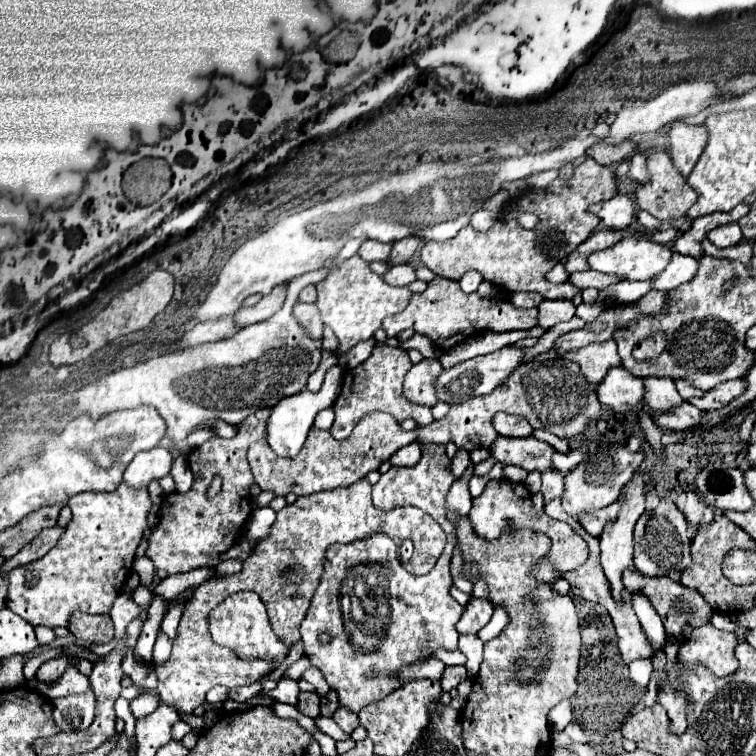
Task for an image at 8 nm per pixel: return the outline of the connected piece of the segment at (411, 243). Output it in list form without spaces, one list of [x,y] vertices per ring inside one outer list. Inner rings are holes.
[[[410,236],[410,238],[402,238],[402,240],[394,242],[392,252],[390,252],[390,258],[386,260],[386,264],[388,264],[388,266],[406,264],[406,262],[412,258],[412,254],[416,252],[418,244],[420,244],[420,238],[418,238],[418,236]]]

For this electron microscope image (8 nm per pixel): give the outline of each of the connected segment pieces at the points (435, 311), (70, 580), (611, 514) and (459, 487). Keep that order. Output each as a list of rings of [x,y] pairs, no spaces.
[[[434,276],[434,280],[428,282],[424,292],[412,294],[408,306],[400,314],[384,318],[382,328],[386,330],[388,336],[396,336],[400,330],[412,328],[414,332],[428,336],[436,348],[450,350],[452,346],[463,342],[476,332],[530,330],[538,324],[536,316],[538,316],[538,308],[518,308],[510,300],[492,302],[492,298],[482,298],[476,292],[464,294],[458,282]]]
[[[120,484],[114,492],[80,492],[68,500],[68,506],[72,510],[72,520],[68,522],[60,542],[40,560],[20,566],[12,570],[8,580],[8,602],[6,606],[22,616],[26,622],[50,622],[42,626],[68,626],[70,614],[74,610],[88,612],[88,614],[106,614],[110,612],[116,596],[124,590],[128,572],[132,572],[136,548],[142,540],[142,532],[146,528],[146,516],[152,508],[152,500],[148,494],[148,488],[144,490],[132,490],[130,486]]]
[[[618,500],[618,502],[614,502],[612,506],[606,506],[604,510],[592,510],[592,512],[588,512],[588,514],[582,514],[582,516],[578,518],[578,522],[582,524],[582,528],[584,528],[588,534],[600,536],[602,530],[604,530],[604,524],[616,518],[616,514],[618,514],[618,510],[620,510],[620,504],[622,504],[622,502]]]
[[[472,464],[466,468],[466,474],[462,474],[450,488],[448,498],[446,498],[446,510],[448,510],[448,520],[456,522],[458,514],[468,514],[472,502],[472,496],[468,492],[468,480],[472,478]]]

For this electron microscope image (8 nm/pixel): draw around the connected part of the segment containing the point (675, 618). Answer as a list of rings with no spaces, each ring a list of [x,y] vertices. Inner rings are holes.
[[[628,568],[624,570],[624,578],[622,578],[624,586],[630,590],[630,592],[644,592],[648,596],[648,600],[652,602],[652,606],[656,608],[656,612],[662,616],[664,620],[664,628],[668,634],[672,636],[680,636],[684,624],[690,624],[692,628],[698,628],[698,626],[704,626],[708,624],[708,616],[712,612],[712,608],[706,604],[706,600],[696,592],[696,590],[690,590],[686,586],[682,586],[680,582],[674,582],[670,580],[668,576],[660,576],[660,578],[644,578],[644,574],[636,574],[634,568]]]

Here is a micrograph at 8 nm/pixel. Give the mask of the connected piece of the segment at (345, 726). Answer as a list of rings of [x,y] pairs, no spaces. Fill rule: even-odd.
[[[340,706],[332,718],[346,734],[352,734],[352,730],[358,726],[358,714],[352,714],[352,710],[344,710],[344,706]]]

